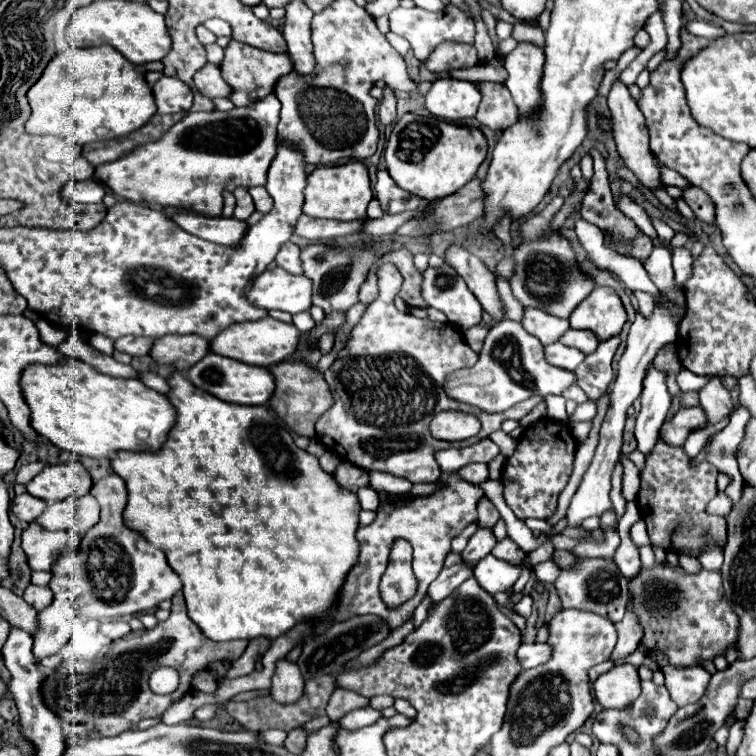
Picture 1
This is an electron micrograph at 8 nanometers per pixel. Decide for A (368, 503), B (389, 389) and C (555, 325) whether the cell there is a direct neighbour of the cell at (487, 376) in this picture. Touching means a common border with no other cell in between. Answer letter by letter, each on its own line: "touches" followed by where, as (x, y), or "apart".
A: apart
B: touches (477, 406)
C: touches (531, 334)

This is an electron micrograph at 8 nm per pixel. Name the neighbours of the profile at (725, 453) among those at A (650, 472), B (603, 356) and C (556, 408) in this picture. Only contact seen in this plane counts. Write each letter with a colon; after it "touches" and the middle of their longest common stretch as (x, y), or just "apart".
A: touches (705, 461)
B: apart
C: apart

